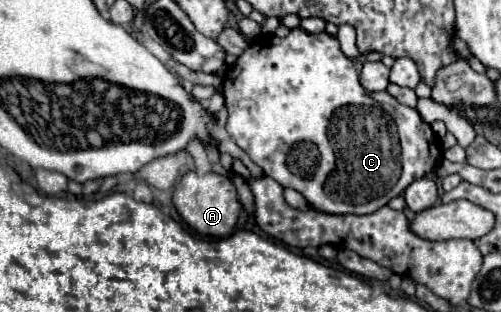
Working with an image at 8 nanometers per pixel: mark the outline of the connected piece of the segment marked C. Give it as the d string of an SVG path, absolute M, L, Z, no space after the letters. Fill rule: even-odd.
M295 27L285 37L265 35L251 43L253 45L243 51L223 81L225 105L229 109L227 131L233 135L235 143L265 171L267 177L275 179L283 187L299 191L317 211L333 215L375 213L393 197L401 195L411 181L437 169L441 161L441 143L431 131L431 125L419 117L417 109L397 103L397 99L387 95L387 91L367 93L359 83L353 61L343 55L337 37L327 31L307 33L301 27ZM337 109L343 109L341 123L335 127L333 135L327 137L331 115ZM343 141L347 141L347 153L334 154L335 147ZM311 142L320 151L320 162L314 175L303 175L303 155L309 157L317 151ZM299 143L303 143L305 149L297 151Z

